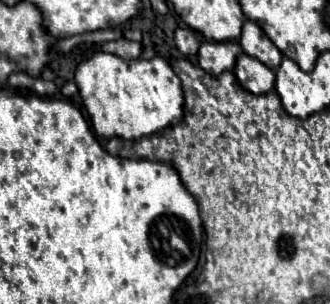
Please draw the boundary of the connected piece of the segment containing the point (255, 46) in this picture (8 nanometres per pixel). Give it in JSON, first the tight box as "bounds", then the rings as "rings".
{"bounds":[238,20,282,70],"rings":[[[252,20],[244,22],[242,36],[240,36],[238,44],[240,44],[242,52],[246,52],[248,56],[260,60],[270,70],[276,70],[278,64],[282,62],[280,50],[270,42],[270,38],[262,32],[262,28],[258,28],[258,24],[254,24]]]}

